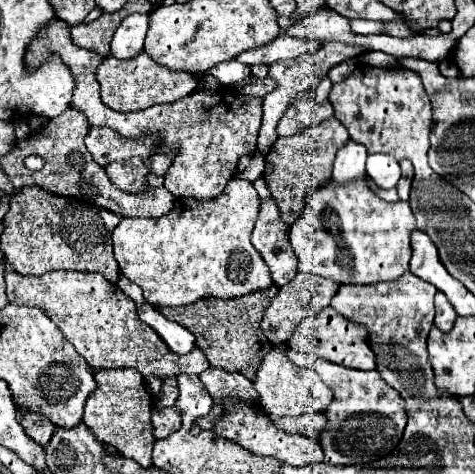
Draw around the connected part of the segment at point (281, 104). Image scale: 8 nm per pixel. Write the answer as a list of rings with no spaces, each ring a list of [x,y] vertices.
[[[323,43],[321,49],[317,53],[307,53],[307,55],[301,55],[301,57],[295,57],[295,59],[285,59],[285,61],[277,61],[269,67],[269,77],[277,81],[277,91],[273,91],[273,97],[265,97],[263,99],[263,123],[261,123],[261,133],[259,133],[259,141],[257,141],[257,147],[261,151],[267,151],[275,141],[277,141],[277,135],[275,135],[275,125],[277,121],[281,119],[283,113],[275,113],[275,111],[285,111],[289,101],[299,93],[299,91],[305,91],[309,87],[315,87],[319,83],[321,77],[325,77],[329,73],[329,69],[341,61],[349,61],[353,57],[359,57],[367,51],[367,47],[357,47],[357,45],[345,45],[343,47],[345,51],[337,51],[337,43]]]

